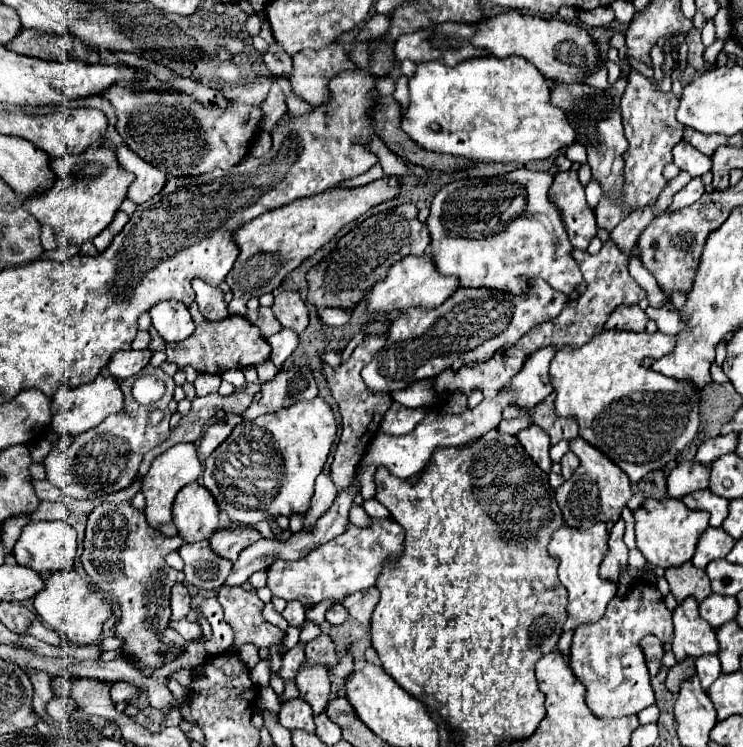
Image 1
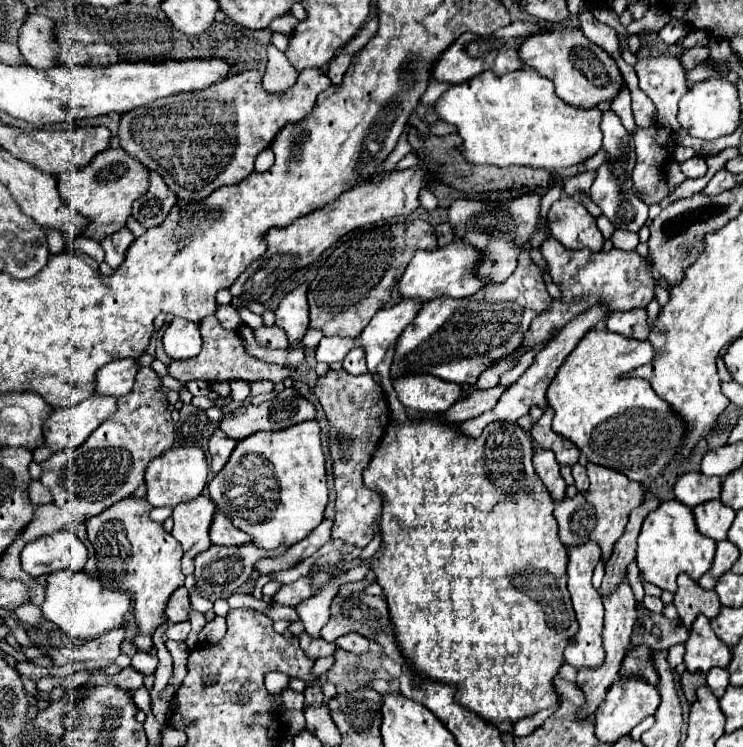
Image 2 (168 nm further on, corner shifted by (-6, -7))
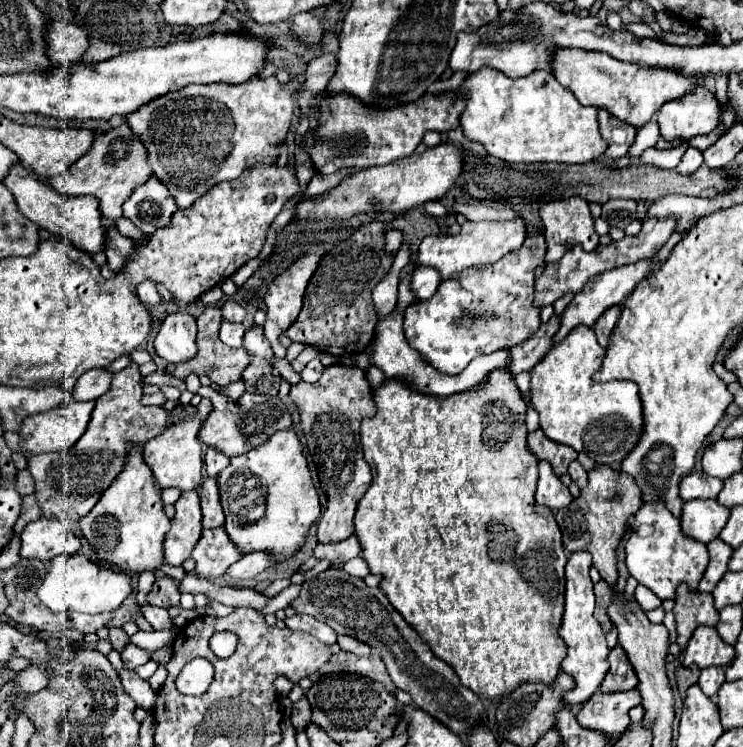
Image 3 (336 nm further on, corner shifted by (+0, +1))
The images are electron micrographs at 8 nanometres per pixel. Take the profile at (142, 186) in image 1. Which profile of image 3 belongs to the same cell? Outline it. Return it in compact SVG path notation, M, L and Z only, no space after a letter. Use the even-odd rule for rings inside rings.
M152 175L144 185L136 187L124 203L124 217L128 217L144 235L150 235L162 225L168 225L174 209L178 209L174 197L166 185Z

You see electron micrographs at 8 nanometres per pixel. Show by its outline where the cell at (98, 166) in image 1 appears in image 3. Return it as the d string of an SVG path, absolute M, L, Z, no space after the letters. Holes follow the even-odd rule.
M120 125L110 129L108 133L102 133L96 137L90 151L80 157L66 173L54 177L48 181L48 185L62 193L62 195L94 195L100 201L100 213L102 219L108 221L106 225L116 223L122 217L122 205L130 197L130 193L146 183L152 175L152 169L146 163L146 149L140 141L134 139L128 125Z

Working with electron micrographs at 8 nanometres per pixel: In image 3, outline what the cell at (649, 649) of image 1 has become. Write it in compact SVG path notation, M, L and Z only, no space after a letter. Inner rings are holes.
M616 645L610 651L608 661L610 661L610 671L602 681L602 691L628 691L638 685L636 671L620 645Z

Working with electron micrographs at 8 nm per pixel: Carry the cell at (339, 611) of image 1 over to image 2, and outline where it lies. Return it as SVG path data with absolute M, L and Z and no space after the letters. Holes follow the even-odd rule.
M348 633L348 635L340 637L340 639L336 639L336 645L338 645L340 649L348 651L348 653L354 653L354 655L368 653L368 649L370 649L368 639L364 639L364 637L358 635L358 633Z

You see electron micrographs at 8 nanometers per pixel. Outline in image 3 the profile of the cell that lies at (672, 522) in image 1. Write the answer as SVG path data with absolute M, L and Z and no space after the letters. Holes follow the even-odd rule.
M650 501L638 509L632 519L632 535L626 543L626 567L638 583L652 589L660 599L674 599L678 583L686 583L690 589L698 587L706 565L706 545L682 533L680 519L666 509L664 501Z

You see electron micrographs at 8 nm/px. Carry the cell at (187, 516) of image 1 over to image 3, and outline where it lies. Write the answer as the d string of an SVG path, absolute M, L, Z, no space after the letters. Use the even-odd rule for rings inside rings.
M186 491L180 495L174 507L176 515L172 519L172 529L166 535L164 553L168 565L182 565L201 537L203 527L200 497L196 491Z

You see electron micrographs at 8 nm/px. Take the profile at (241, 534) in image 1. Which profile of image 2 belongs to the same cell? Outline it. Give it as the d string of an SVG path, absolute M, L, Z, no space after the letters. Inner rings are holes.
M216 511L210 525L210 541L216 545L244 545L250 541L250 537L236 529L226 515Z

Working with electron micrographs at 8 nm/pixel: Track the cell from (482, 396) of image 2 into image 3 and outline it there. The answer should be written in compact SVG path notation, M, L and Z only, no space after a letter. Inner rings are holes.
M546 329L536 331L530 339L526 339L522 345L514 345L514 349L508 351L508 365L506 371L510 371L512 375L518 375L522 371L532 371L532 367L544 357L544 353L548 351L548 335Z

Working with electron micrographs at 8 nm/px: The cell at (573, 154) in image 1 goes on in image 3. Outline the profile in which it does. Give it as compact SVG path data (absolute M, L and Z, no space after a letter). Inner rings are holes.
M598 109L598 121L600 133L608 141L608 149L604 155L610 159L624 157L634 141L636 129L626 121L611 115L606 109Z

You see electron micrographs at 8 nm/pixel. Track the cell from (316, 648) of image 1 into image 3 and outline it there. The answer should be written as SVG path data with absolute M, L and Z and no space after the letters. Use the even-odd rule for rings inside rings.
M304 695L300 701L294 703L294 709L292 709L292 717L290 719L292 719L292 725L296 729L304 729L310 723L310 717L312 717L312 707L310 707L306 695Z

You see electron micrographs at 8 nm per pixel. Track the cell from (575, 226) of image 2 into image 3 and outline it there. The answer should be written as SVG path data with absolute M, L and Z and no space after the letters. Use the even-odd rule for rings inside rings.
M580 197L556 199L540 209L542 223L546 227L546 261L558 261L574 245L582 245L586 251L598 247L598 233L594 231L594 219L588 203Z

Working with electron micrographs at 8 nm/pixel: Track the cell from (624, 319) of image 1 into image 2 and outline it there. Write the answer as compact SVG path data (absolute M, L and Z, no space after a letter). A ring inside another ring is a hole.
M646 309L616 311L606 317L604 327L622 337L644 341L644 339L648 339L648 313L646 313Z

